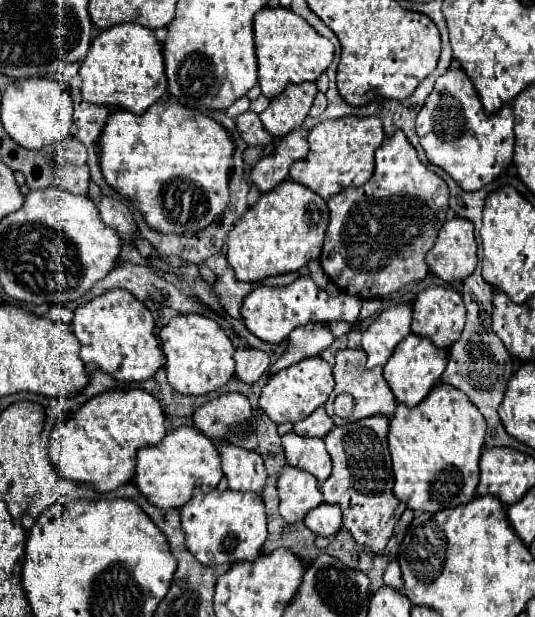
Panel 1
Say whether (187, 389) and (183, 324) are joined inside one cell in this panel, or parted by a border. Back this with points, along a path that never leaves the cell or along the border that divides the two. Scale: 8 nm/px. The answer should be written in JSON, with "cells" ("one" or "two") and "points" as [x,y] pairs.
{"cells":"one","points":[[184,390]]}

